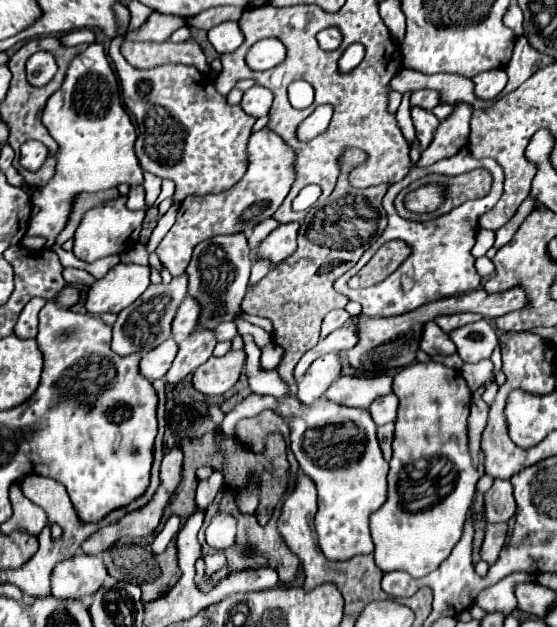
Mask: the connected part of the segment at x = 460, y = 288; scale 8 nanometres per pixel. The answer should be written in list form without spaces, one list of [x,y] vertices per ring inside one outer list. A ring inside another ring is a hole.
[[[463,147],[457,155],[453,157],[447,157],[447,159],[441,159],[429,167],[413,167],[413,171],[401,181],[401,183],[393,183],[385,197],[383,197],[383,207],[387,211],[387,217],[389,217],[389,225],[387,229],[383,231],[383,235],[363,253],[363,257],[357,261],[355,267],[351,267],[345,275],[341,275],[337,281],[335,281],[335,289],[349,297],[351,301],[357,301],[361,303],[363,307],[363,313],[369,315],[369,317],[393,317],[393,315],[401,315],[401,313],[409,313],[425,303],[431,303],[431,301],[437,301],[437,299],[443,299],[443,297],[451,297],[451,295],[459,295],[459,293],[467,293],[467,291],[473,291],[477,289],[481,277],[477,275],[473,263],[475,263],[475,257],[471,255],[471,249],[473,249],[473,243],[475,243],[475,233],[477,233],[477,221],[479,221],[479,215],[487,213],[501,197],[501,191],[503,191],[503,179],[497,179],[497,171],[503,171],[503,169],[495,169],[499,167],[493,159],[473,159],[473,155],[469,153],[467,147]],[[477,167],[483,167],[487,171],[491,171],[493,175],[493,189],[491,193],[485,197],[485,199],[477,199],[477,201],[467,201],[465,205],[461,207],[455,207],[451,213],[443,215],[443,217],[437,217],[433,221],[427,221],[427,223],[413,223],[413,221],[407,221],[407,219],[401,219],[393,207],[393,199],[395,195],[407,187],[411,181],[419,179],[419,177],[425,177],[429,173],[443,173],[443,175],[461,175],[465,171],[471,171],[471,169],[477,169]],[[387,239],[403,239],[405,243],[409,243],[413,247],[413,253],[407,257],[405,263],[399,265],[397,271],[393,271],[387,279],[383,279],[381,283],[377,283],[375,287],[367,287],[367,289],[349,289],[347,287],[347,281],[351,279],[351,275],[355,275],[371,257],[373,253],[387,241]]]

